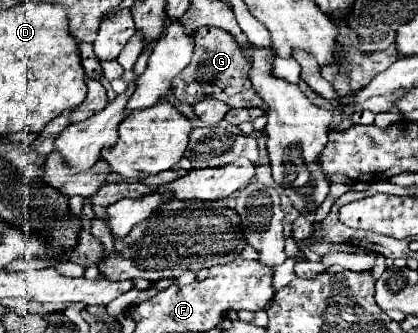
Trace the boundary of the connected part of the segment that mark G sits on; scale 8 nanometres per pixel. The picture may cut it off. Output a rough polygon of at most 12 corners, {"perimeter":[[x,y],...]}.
{"perimeter":[[217,27],[195,35],[199,101],[263,107],[251,59]]}

